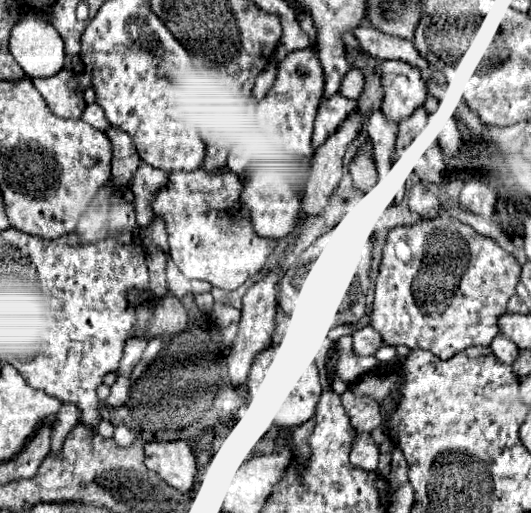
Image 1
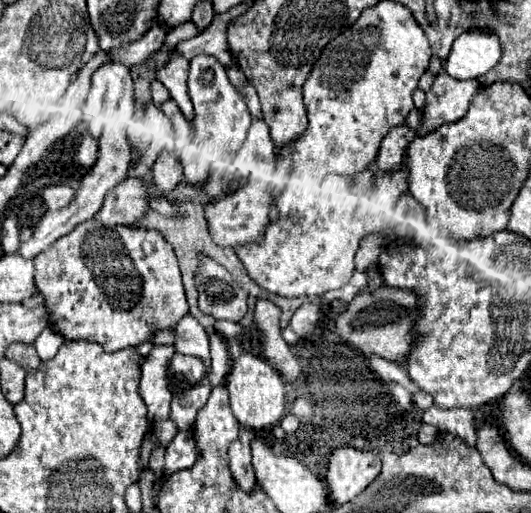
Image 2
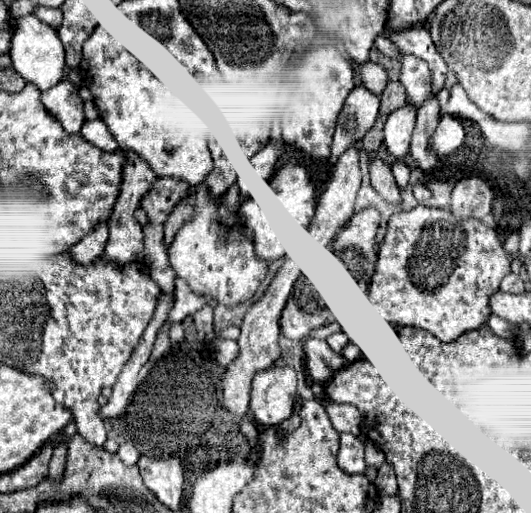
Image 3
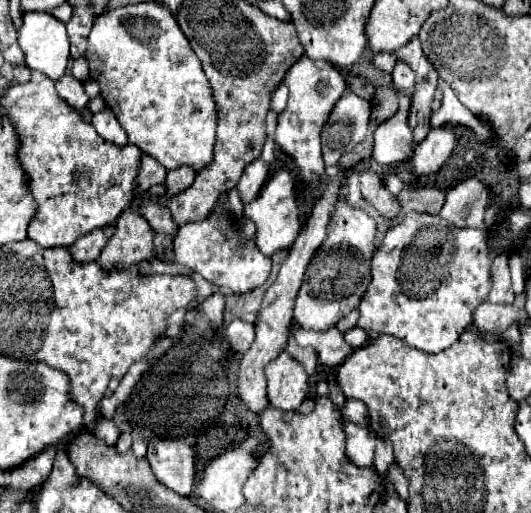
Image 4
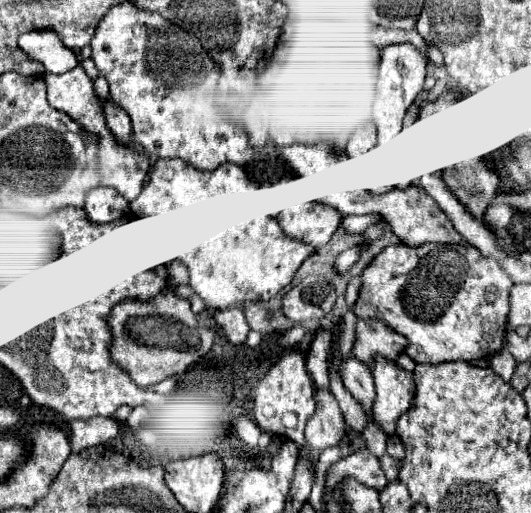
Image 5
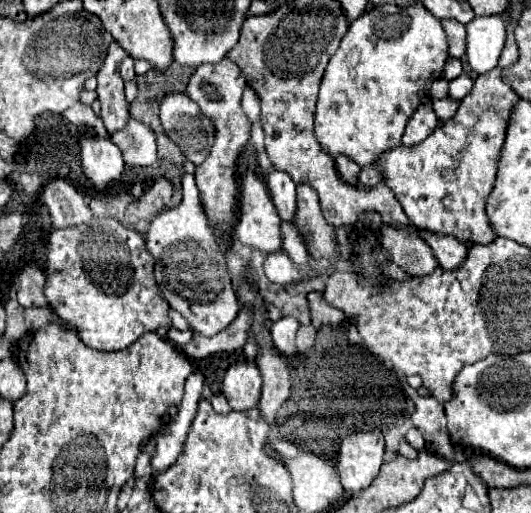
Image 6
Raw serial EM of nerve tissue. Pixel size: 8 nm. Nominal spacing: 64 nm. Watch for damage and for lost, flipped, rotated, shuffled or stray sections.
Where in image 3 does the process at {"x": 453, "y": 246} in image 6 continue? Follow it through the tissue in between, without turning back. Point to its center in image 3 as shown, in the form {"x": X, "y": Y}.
{"x": 90, "y": 247}

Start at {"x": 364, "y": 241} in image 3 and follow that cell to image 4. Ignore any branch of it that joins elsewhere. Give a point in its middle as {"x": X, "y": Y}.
{"x": 339, "y": 275}

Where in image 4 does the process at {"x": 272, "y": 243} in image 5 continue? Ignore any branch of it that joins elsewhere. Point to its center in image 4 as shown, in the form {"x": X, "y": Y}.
{"x": 214, "y": 248}

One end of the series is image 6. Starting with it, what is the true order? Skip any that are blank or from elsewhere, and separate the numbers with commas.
6, 4, 3, 1, 2, 5

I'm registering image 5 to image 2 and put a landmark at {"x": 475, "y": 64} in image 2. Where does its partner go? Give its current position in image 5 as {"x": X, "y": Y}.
{"x": 43, "y": 56}

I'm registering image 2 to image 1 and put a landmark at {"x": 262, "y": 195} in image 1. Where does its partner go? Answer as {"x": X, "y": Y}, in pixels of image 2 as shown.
{"x": 260, "y": 206}

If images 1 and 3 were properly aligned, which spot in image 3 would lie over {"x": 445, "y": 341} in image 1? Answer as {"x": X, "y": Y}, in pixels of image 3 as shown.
{"x": 442, "y": 320}

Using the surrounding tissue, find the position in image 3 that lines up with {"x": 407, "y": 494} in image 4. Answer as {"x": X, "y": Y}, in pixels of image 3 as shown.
{"x": 399, "y": 501}

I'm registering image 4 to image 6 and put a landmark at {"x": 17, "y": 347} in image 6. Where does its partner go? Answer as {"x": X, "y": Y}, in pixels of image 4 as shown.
{"x": 513, "y": 347}

